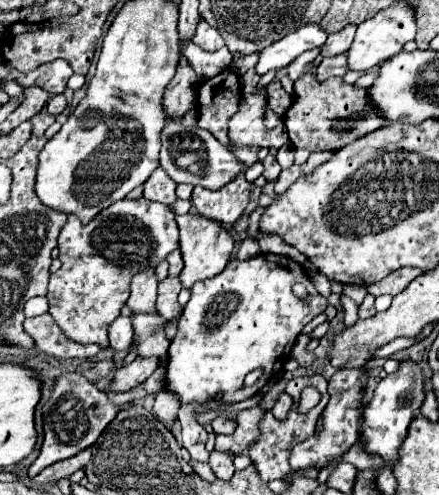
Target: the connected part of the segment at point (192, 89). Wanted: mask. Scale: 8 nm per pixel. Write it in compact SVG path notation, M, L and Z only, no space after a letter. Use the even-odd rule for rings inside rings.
M186 57L180 59L176 77L170 81L164 93L164 109L166 115L172 117L182 117L188 109L194 107L196 103L196 91L198 91L198 75L194 73L190 61Z

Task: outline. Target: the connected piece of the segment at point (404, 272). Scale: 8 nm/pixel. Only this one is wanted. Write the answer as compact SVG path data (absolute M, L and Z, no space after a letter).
M402 267L394 273L390 273L388 277L384 277L382 281L374 283L374 285L368 285L366 291L372 295L372 297L380 297L380 295L390 295L390 297L396 297L400 291L406 289L406 285L418 277L422 271L420 269L414 269L414 267Z

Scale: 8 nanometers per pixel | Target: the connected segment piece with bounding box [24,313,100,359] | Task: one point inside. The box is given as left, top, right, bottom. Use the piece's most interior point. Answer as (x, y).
(46, 334)

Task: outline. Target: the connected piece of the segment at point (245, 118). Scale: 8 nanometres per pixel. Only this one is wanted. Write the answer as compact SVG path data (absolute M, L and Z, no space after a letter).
M268 89L252 91L242 97L240 109L230 119L230 139L236 145L260 145L260 147L276 147L280 149L288 143L284 129L268 129L264 125L264 111L266 111L266 97Z

